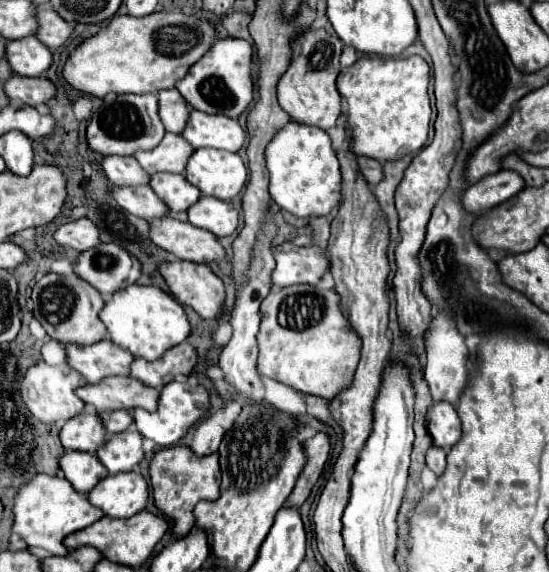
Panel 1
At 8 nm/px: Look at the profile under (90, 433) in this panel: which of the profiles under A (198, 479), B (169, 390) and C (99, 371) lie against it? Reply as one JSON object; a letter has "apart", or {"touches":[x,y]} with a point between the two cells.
{"A":"apart","B":"apart","C":"apart"}

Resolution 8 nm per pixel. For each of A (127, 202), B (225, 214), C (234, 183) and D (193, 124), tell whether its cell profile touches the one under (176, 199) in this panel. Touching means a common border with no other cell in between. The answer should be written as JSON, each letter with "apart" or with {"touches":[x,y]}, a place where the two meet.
{"A":{"touches":[158,197]},"B":{"touches":[193,204]},"C":{"touches":[192,184]},"D":"apart"}

